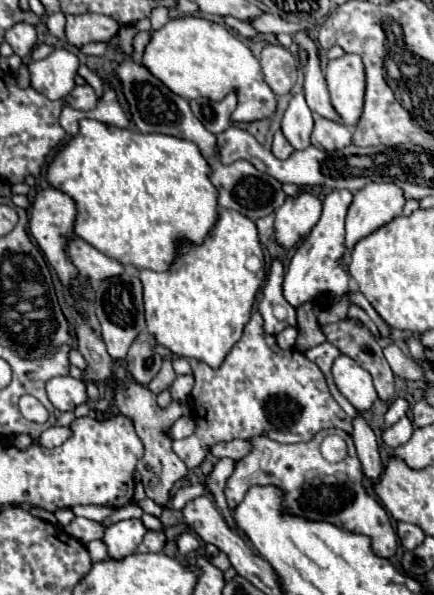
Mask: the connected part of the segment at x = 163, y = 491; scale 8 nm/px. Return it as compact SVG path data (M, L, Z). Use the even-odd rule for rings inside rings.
M116 382L114 384L114 406L120 414L128 416L136 428L136 434L140 436L142 444L144 444L144 456L140 458L136 470L142 476L142 484L144 484L144 492L150 500L154 500L158 506L168 506L172 492L174 492L174 484L184 478L188 474L186 464L174 454L172 450L172 440L164 436L164 432L180 418L180 416L190 416L190 404L188 402L172 402L168 408L160 408L156 404L156 396L146 388L140 386L136 382L132 384L124 384L124 382Z

